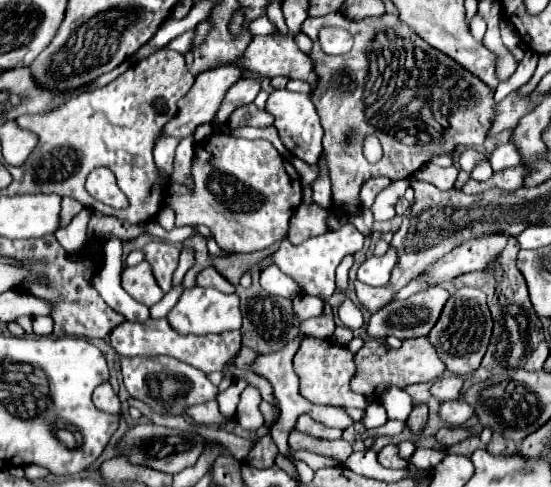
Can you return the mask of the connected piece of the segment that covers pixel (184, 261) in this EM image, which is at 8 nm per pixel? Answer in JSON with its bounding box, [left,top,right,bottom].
[174,248,196,284]

